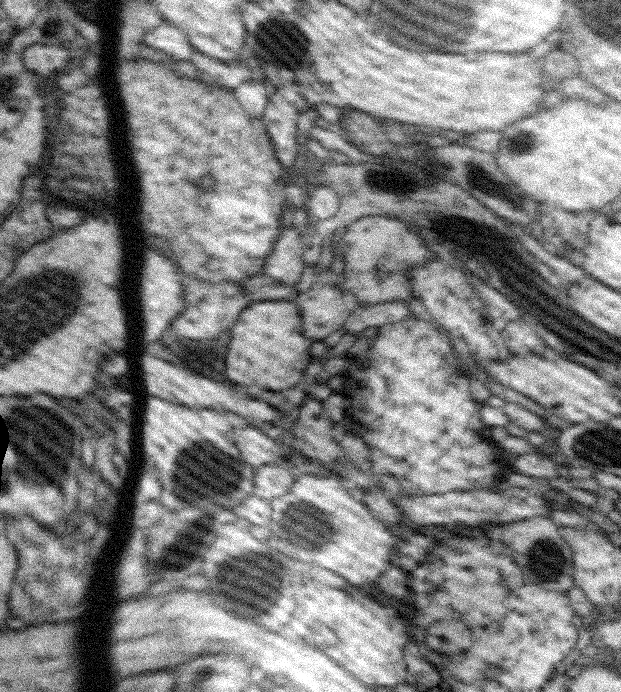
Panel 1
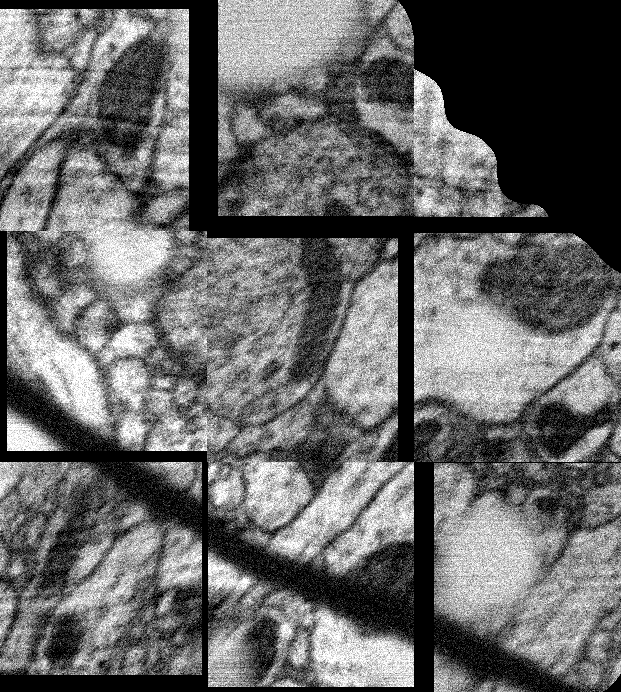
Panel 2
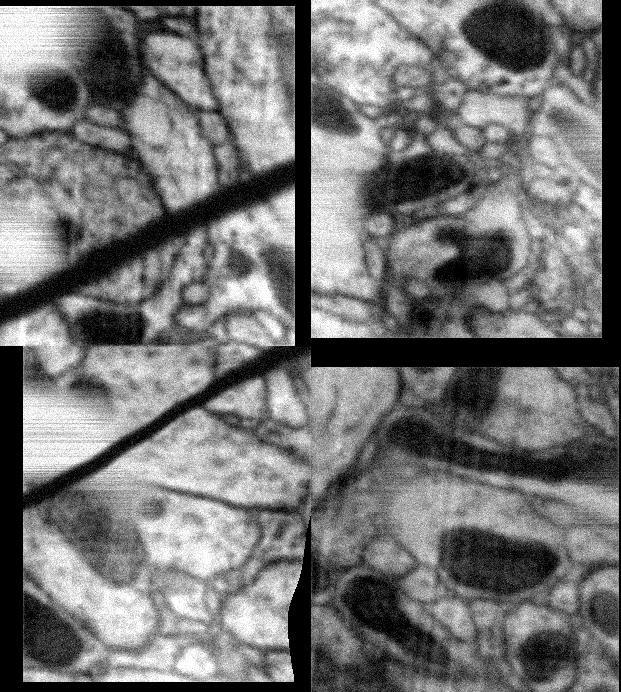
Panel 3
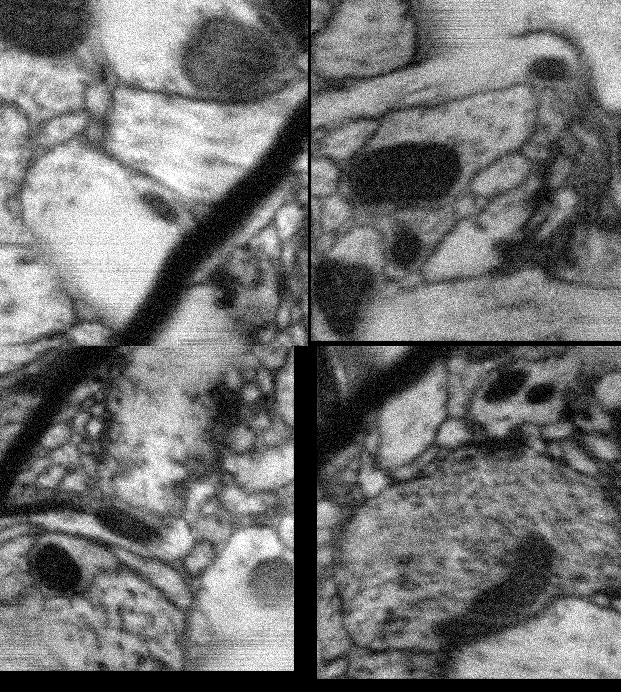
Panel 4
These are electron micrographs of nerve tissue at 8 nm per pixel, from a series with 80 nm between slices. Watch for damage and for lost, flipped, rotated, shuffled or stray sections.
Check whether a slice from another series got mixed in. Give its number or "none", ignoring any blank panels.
none

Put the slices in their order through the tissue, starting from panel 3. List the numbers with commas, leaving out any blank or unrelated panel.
3, 2, 4, 1

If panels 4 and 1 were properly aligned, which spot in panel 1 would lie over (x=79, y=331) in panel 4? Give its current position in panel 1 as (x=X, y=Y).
(x=575, y=277)

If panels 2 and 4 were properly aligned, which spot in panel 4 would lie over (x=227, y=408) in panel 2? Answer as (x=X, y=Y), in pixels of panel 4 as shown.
(x=355, y=618)

